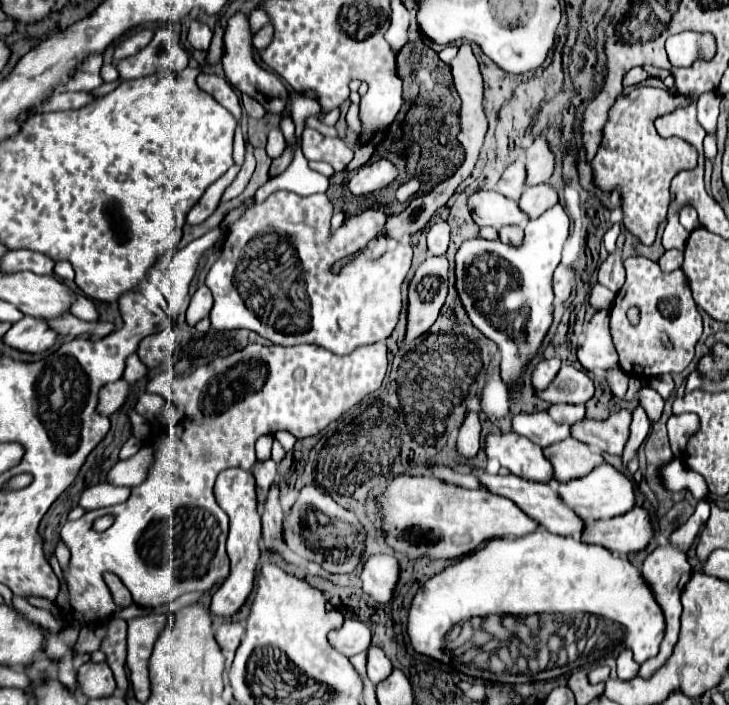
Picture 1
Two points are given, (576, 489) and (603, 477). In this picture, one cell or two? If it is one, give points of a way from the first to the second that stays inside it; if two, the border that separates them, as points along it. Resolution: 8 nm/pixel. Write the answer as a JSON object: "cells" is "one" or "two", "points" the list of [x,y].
{"cells":"one","points":[[589,488]]}

